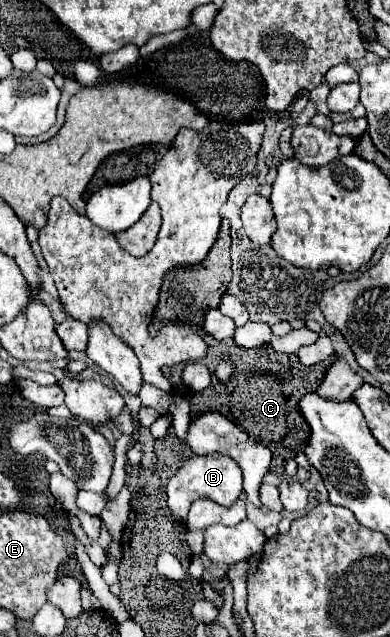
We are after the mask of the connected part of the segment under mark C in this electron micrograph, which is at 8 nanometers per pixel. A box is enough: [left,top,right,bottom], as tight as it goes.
[188,333,310,475]

